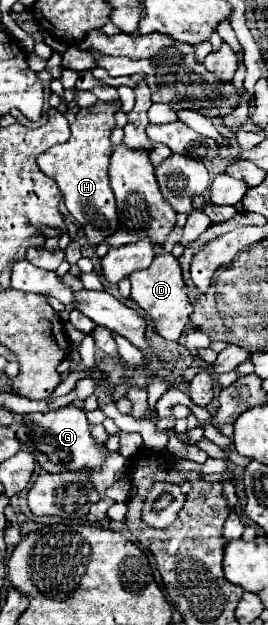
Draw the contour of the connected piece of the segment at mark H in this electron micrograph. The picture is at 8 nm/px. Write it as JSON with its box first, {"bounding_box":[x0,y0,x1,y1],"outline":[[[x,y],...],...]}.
{"bounding_box":[36,102,118,240],"outline":[[[98,102],[92,110],[80,110],[76,114],[74,124],[70,124],[72,136],[68,138],[68,142],[46,150],[36,160],[40,170],[46,176],[56,180],[62,192],[62,200],[68,212],[72,214],[72,218],[80,222],[82,228],[102,230],[104,240],[110,234],[114,234],[114,230],[118,228],[116,200],[108,184],[108,166],[110,166],[110,154],[112,154],[110,130],[116,126],[114,124],[116,110],[118,110],[116,104],[104,104],[104,102]]]}

